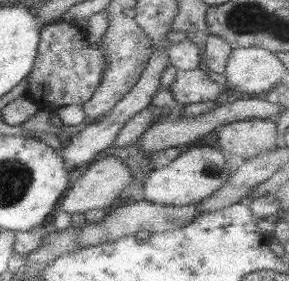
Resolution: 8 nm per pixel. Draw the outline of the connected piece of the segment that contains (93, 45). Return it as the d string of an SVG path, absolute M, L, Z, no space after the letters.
M74 21L40 26L36 61L32 73L27 77L24 96L34 102L39 111L84 105L92 99L107 68L107 54L100 48L100 40L92 40L88 32L79 28Z

